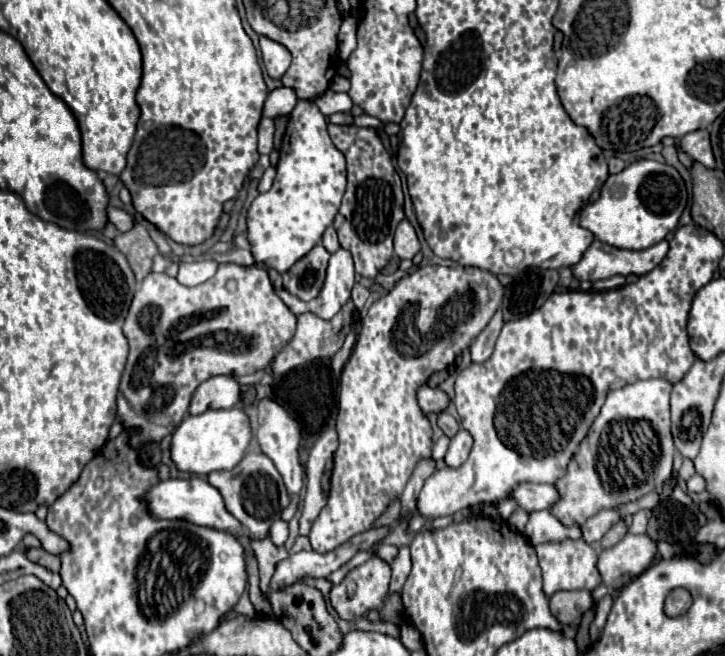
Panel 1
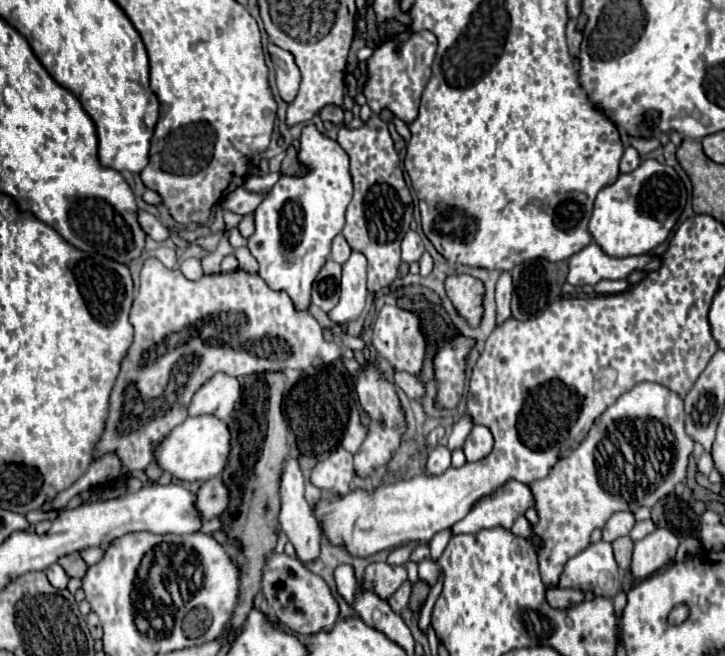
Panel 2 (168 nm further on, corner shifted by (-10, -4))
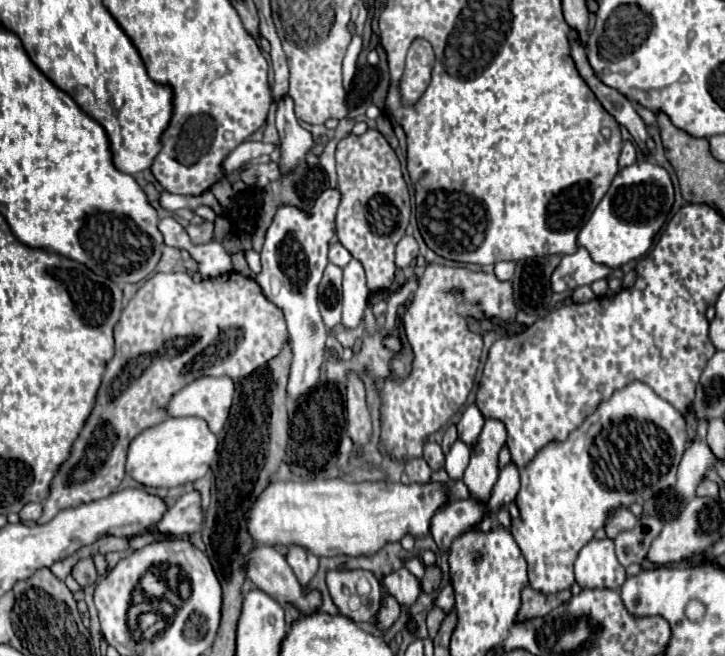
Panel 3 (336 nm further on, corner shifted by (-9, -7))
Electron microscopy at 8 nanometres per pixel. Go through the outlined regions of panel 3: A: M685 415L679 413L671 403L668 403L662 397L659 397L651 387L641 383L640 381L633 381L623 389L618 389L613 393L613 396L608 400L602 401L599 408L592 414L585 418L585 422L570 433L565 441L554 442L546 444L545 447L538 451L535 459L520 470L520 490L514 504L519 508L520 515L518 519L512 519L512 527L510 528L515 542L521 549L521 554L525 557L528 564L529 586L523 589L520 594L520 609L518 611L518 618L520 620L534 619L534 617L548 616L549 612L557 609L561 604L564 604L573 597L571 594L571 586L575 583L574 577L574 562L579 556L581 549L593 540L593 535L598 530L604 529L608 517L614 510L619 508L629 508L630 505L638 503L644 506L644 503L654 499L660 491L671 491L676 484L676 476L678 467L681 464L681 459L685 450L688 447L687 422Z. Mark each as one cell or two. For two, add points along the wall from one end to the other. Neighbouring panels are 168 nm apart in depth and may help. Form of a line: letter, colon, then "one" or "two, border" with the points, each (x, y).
A: two, border (529, 586), (546, 594), (563, 589), (569, 590)

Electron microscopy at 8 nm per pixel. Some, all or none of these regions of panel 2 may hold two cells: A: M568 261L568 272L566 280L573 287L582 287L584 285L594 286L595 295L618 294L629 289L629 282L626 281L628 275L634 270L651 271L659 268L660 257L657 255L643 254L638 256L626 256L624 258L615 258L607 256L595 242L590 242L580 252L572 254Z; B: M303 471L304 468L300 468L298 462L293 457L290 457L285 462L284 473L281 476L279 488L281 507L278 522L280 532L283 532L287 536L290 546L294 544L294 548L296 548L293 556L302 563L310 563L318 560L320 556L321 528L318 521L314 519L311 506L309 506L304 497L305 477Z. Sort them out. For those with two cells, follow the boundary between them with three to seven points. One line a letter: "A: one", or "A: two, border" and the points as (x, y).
A: two, border (625, 279), (610, 280), (605, 278), (598, 281), (594, 286)
B: one

